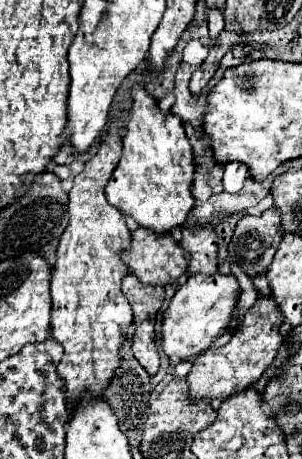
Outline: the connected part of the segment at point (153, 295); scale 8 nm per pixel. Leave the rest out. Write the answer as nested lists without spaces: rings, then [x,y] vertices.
[[[126,274],[122,292],[134,310],[132,352],[148,374],[156,374],[160,360],[154,336],[154,316],[164,302],[164,286],[148,286],[142,284],[134,274]]]

